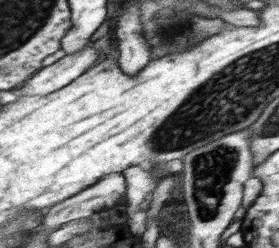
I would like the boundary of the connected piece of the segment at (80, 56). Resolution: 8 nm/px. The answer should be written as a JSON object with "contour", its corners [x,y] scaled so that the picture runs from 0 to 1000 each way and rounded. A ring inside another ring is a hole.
{"contour":[[[330,185],[308,190],[287,214],[233,222],[190,258],[133,282],[118,310],[100,315],[65,355],[79,387],[158,387],[183,379],[258,335],[305,294],[348,238],[348,210]]]}

